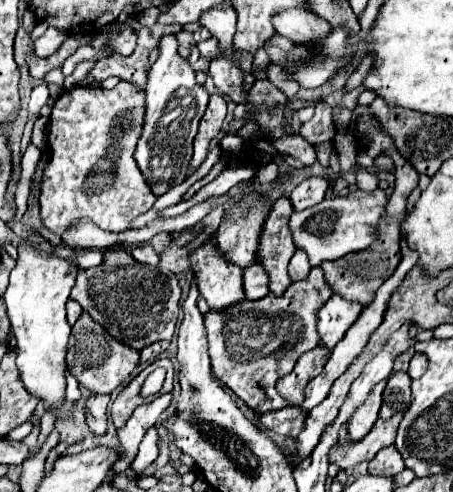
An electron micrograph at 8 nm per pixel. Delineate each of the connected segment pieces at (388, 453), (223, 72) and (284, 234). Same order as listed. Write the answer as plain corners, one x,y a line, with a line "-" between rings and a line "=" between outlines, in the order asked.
394,446
384,448
382,452
376,454
374,460
368,462
368,472
372,476
376,476
376,474
378,476
396,476
402,470
404,470
404,460
=
212,60
208,72
216,84
216,88
232,98
236,104
246,102
246,92
242,90
242,70
232,60
=
282,196
264,220
258,238
258,264
268,272
268,288
272,294
282,296
290,286
286,266
294,254
294,244
288,228
288,218
294,212
290,200

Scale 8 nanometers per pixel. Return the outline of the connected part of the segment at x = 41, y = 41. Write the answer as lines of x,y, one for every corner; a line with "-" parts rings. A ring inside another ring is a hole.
48,26
48,30
34,42
34,52
40,56
40,58
46,58
50,54
54,54
60,44
66,40
66,32
54,28
54,26

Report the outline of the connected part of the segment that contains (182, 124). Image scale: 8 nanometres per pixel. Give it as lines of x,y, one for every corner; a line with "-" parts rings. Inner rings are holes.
174,34
160,38
160,56
146,82
146,120
142,136
136,144
134,160
144,174
154,196
166,194
172,186
182,184
190,176
190,156
200,118
208,104
208,92
196,84
192,66
178,56

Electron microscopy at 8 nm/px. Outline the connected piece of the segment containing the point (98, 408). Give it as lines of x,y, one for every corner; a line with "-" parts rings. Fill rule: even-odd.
92,394
86,402
86,422
94,434
106,432
106,406
110,394

